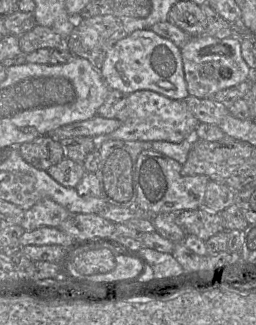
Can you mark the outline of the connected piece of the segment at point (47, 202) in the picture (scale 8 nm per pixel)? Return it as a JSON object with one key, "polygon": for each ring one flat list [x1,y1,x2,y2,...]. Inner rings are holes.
{"polygon":[[43,199,25,211,21,227,32,231,42,227,58,227,71,216,71,213,51,199]]}

